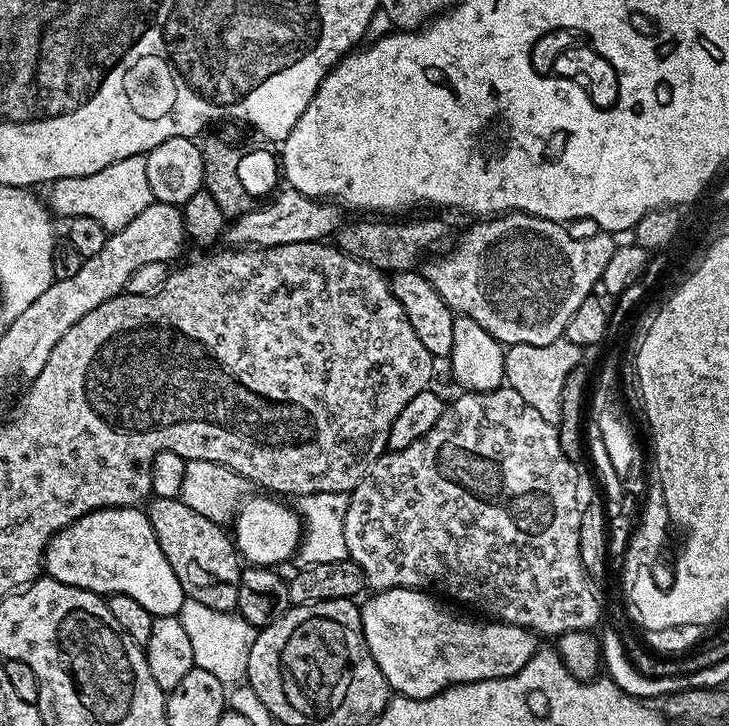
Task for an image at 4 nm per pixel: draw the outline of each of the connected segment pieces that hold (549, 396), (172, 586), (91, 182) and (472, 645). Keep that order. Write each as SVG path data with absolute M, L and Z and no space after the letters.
M563 338L550 342L550 346L530 346L529 344L509 344L504 353L504 378L507 387L513 388L517 394L529 404L546 422L559 425L560 415L562 414L562 385L566 382L570 370L581 367L582 349L574 342Z
M136 506L99 508L68 524L45 548L42 568L58 582L87 592L95 592L104 598L118 594L126 594L126 598L135 598L140 605L146 606L146 610L150 610L154 618L177 615L186 599L178 578L174 578L174 570L170 570L170 562L166 562L166 554L162 554L162 546L158 546L158 538L154 538L147 511Z
M144 156L122 158L94 174L53 180L48 190L48 204L58 215L94 218L94 222L100 223L110 234L122 230L128 222L134 222L146 206L154 203L150 181L146 179Z
M385 588L373 591L371 595L368 601L363 601L360 610L366 646L374 662L378 662L378 670L382 670L389 689L401 696L421 700L445 692L456 684L513 676L538 651L536 633L529 632L522 626L503 624L501 620L477 618L475 615L463 616L462 613L447 608L452 606L427 591L418 588Z

